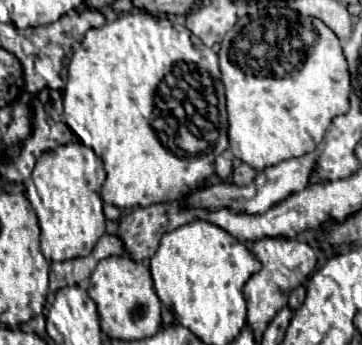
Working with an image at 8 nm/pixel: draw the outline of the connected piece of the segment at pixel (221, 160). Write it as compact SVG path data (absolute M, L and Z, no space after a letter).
M219 155L215 159L215 171L217 171L217 175L219 175L221 181L227 181L231 177L231 159Z

